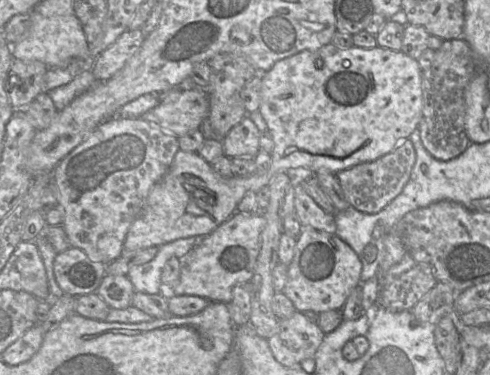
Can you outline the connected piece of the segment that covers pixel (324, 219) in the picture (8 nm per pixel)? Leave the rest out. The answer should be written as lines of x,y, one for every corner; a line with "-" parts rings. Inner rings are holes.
301,184
294,187
294,206
303,228
310,227
328,234
336,233
334,215
321,208

